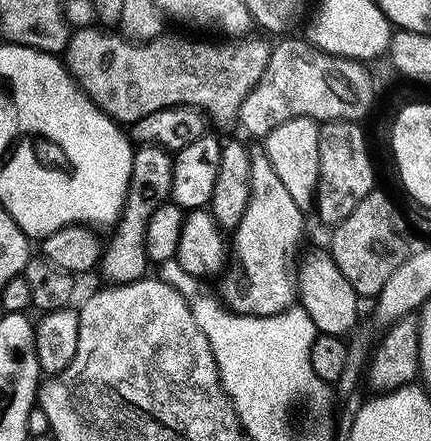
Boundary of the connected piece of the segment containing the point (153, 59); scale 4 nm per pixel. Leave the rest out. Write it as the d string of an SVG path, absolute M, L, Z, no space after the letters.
M92 25L72 30L65 62L67 71L79 88L120 125L135 125L143 116L167 107L200 108L211 119L213 117L219 123L227 123L238 116L241 101L245 101L253 85L261 81L261 73L265 73L265 65L269 65L272 40L259 35L248 33L242 37L224 38L224 43L206 43L203 39L186 39L183 35L164 33L155 39L135 42L118 30Z

